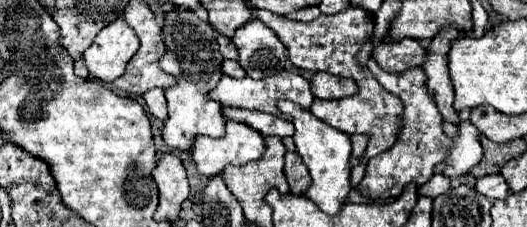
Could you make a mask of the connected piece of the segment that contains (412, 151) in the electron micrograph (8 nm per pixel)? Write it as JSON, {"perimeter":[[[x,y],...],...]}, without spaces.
{"perimeter":[[[372,55],[368,59],[368,69],[376,75],[376,79],[386,91],[398,95],[404,101],[404,123],[394,147],[368,161],[358,191],[370,199],[390,199],[398,197],[406,183],[430,181],[430,177],[434,175],[434,167],[446,159],[452,139],[446,137],[442,131],[444,119],[438,113],[438,107],[434,105],[434,97],[430,97],[430,91],[426,89],[426,75],[422,73],[422,69],[410,69],[398,75],[390,75],[380,69],[380,65],[374,61]]]}

